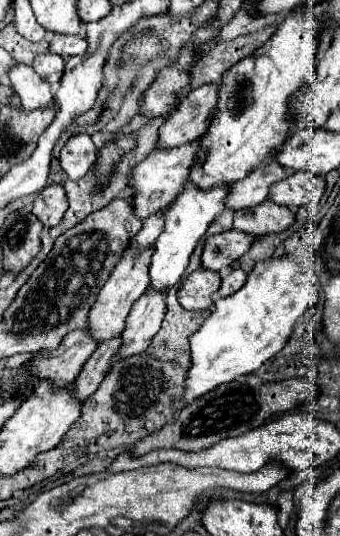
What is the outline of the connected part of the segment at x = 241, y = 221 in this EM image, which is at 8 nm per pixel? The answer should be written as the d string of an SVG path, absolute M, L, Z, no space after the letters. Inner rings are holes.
M263 201L253 209L241 209L233 213L233 229L251 237L263 237L287 229L295 221L295 213L289 207L273 201Z

